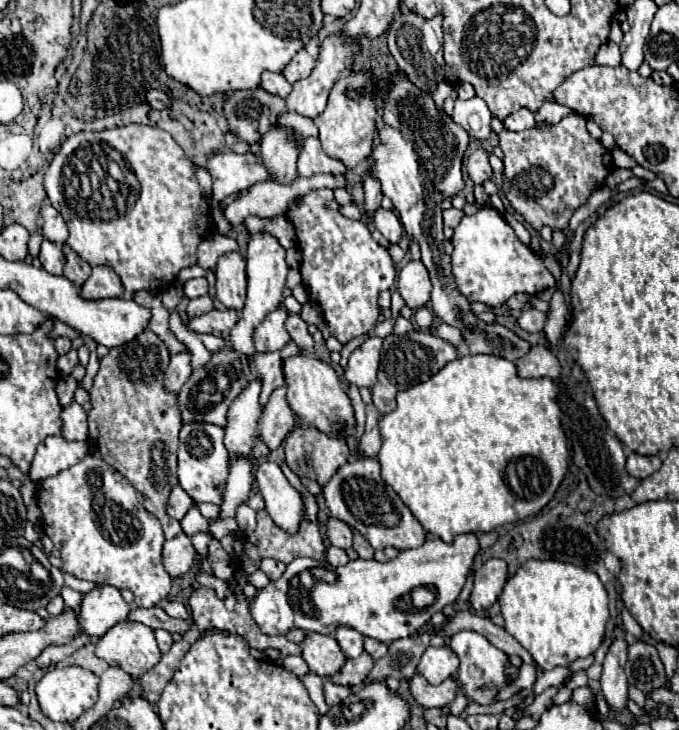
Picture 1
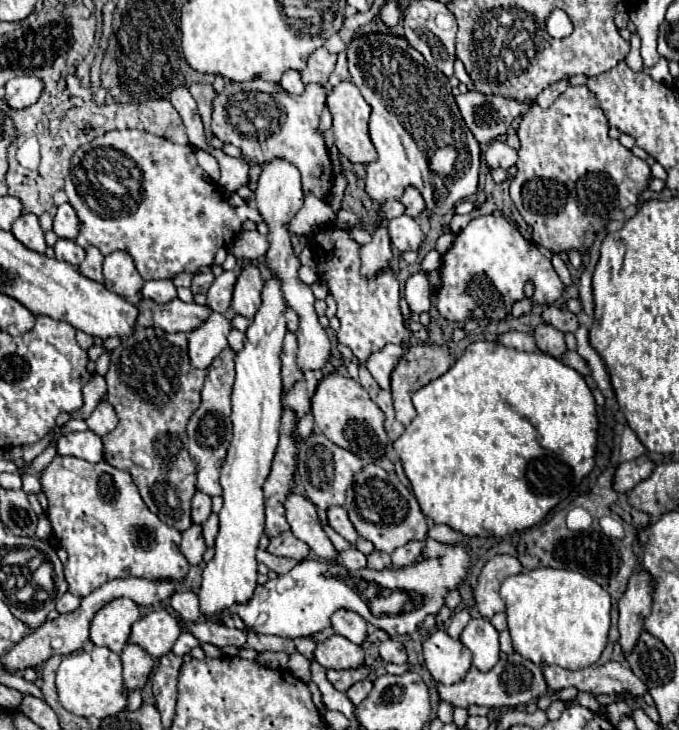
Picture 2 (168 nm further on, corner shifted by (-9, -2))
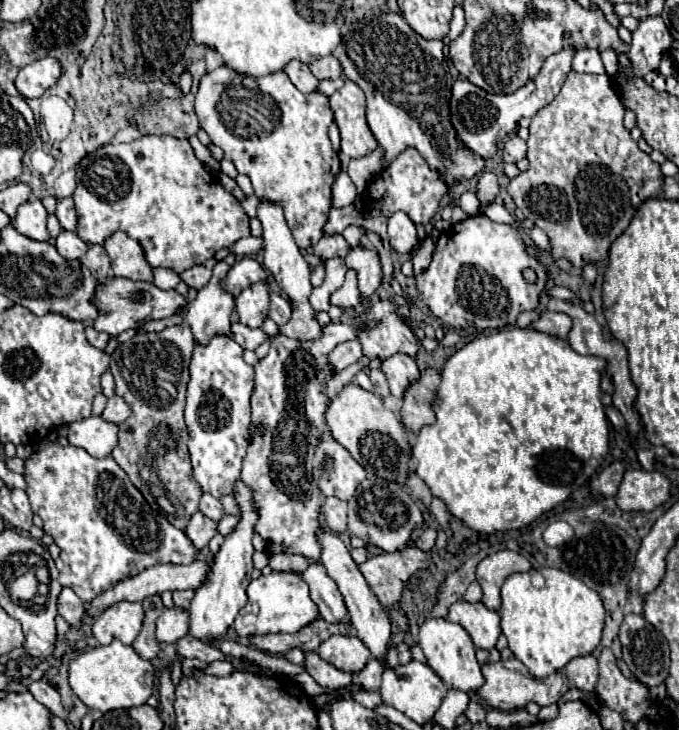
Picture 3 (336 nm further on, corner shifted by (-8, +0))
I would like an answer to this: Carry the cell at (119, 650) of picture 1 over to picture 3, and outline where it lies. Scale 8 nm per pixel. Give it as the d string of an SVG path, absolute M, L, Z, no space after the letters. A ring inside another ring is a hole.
M183 607L165 609L157 619L157 639L161 643L175 643L189 631L189 611Z

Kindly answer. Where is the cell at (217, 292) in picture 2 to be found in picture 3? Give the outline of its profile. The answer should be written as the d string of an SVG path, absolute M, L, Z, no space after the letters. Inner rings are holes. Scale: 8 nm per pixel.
M243 257L231 267L229 275L225 277L225 289L237 297L245 287L253 283L267 285L267 281L269 281L269 273L265 271L265 267L251 257Z

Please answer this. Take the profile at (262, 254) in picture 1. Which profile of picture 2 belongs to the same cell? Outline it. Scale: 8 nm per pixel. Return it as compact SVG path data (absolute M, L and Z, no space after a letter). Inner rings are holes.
M274 275L264 281L262 305L254 321L246 329L242 351L236 353L236 381L232 389L232 443L222 465L220 485L224 489L224 505L218 513L220 531L216 537L216 555L206 563L202 573L200 609L206 615L220 615L234 603L246 603L256 589L256 549L264 531L264 499L262 485L270 475L272 459L280 439L282 419L282 375L280 349L286 333L284 311L288 309L282 293L282 281Z

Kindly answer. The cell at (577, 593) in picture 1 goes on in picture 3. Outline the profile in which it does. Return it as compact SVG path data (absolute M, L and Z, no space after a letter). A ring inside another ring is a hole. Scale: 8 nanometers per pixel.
M533 569L527 573L515 573L507 577L507 581L503 583L501 597L501 631L507 637L509 649L513 651L515 659L519 659L533 677L553 675L555 671L563 669L569 663L569 659L593 653L593 649L601 641L601 629L605 619L605 607L601 603L601 597L597 595L597 591L589 589L585 583L561 569Z

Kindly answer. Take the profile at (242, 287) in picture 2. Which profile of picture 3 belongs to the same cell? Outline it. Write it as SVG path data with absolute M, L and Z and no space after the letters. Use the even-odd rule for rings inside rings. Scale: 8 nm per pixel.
M255 283L241 291L241 295L235 299L237 313L241 317L241 323L257 329L263 325L267 311L269 311L269 291L263 283Z

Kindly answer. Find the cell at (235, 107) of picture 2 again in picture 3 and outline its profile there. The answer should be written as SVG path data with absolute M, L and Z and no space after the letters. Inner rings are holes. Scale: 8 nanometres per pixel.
M227 65L217 67L211 73L205 73L199 81L199 91L195 95L195 113L199 117L201 129L207 131L213 145L219 145L225 153L225 159L231 157L239 173L245 173L259 201L275 203L283 209L285 221L293 233L297 247L313 247L323 237L323 225L331 209L331 185L335 175L341 171L339 157L331 147L327 129L333 123L333 111L329 107L329 97L319 91L301 93L287 77L285 71L271 75L251 77L241 75Z

